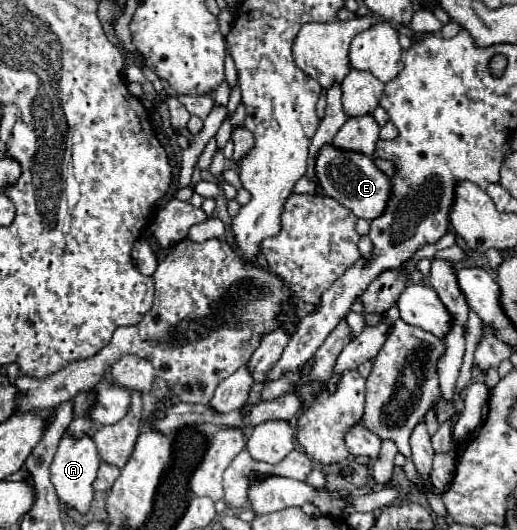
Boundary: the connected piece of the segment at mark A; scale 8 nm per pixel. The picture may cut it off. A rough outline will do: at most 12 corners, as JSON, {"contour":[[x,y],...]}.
{"contour":[[65,433],[51,481],[65,505],[85,513],[99,461],[91,435]]}

